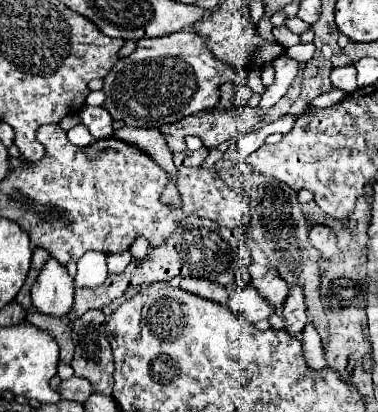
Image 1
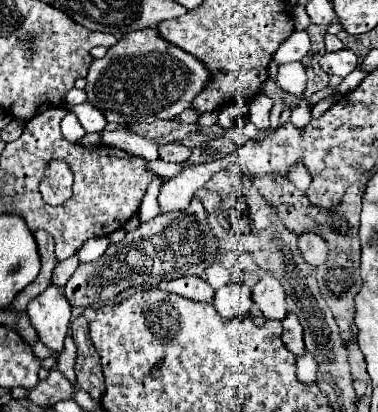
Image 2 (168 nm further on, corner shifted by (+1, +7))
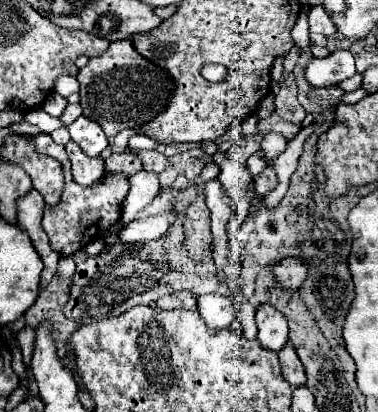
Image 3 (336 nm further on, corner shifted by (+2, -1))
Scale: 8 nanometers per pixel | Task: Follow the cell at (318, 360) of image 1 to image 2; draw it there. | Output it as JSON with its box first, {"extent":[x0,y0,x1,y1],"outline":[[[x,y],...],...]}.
{"extent":[297,352,317,382],"outline":[[[305,352],[303,356],[297,358],[297,374],[299,374],[299,380],[303,380],[303,382],[313,382],[315,380],[317,360],[313,358],[311,352]]]}

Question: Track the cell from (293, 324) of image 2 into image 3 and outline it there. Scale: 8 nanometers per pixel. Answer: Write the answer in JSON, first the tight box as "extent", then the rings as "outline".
{"extent":[278,342,306,386],"outline":[[[288,342],[288,346],[278,354],[280,356],[280,364],[282,364],[282,376],[290,386],[306,386],[306,374],[302,372],[302,362],[298,360],[292,344]]]}

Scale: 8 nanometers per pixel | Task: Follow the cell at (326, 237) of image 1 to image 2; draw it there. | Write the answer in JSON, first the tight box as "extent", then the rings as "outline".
{"extent":[299,232,329,266],"outline":[[[303,232],[299,236],[299,250],[303,252],[305,260],[313,266],[319,266],[327,260],[327,252],[329,252],[327,246],[329,246],[327,240],[323,240],[323,236],[315,232]]]}

